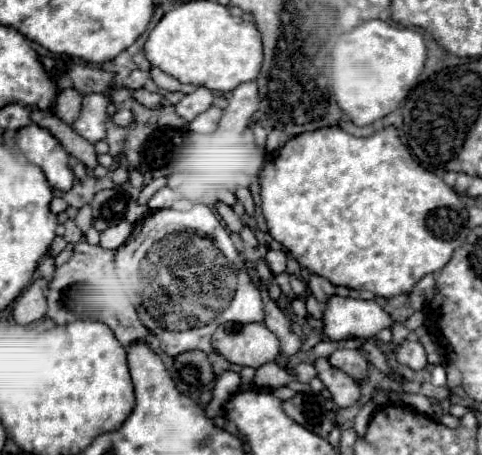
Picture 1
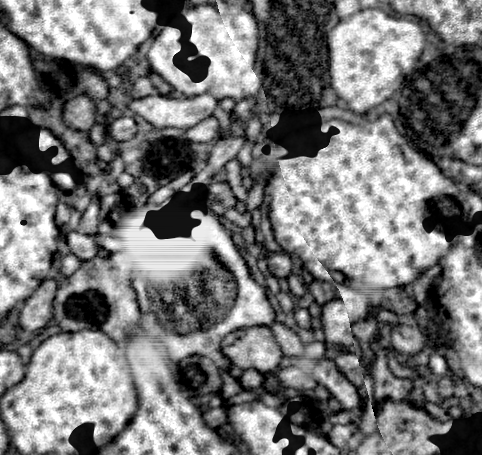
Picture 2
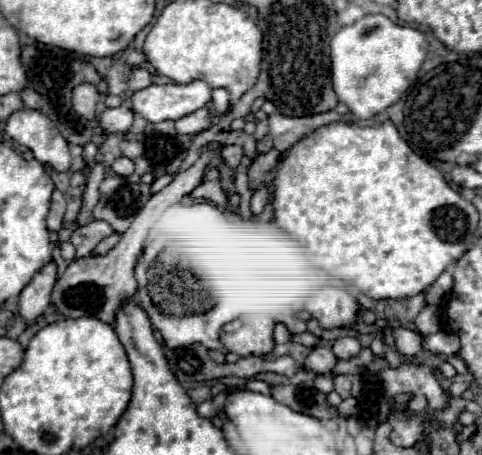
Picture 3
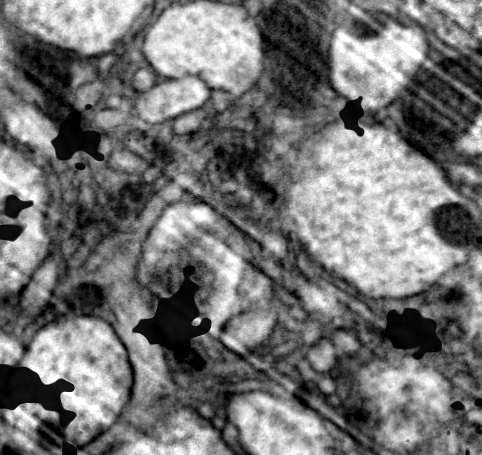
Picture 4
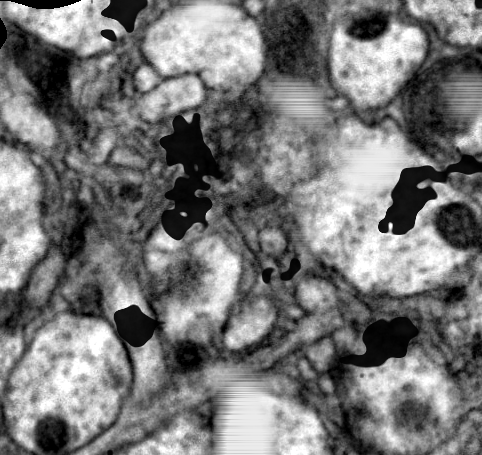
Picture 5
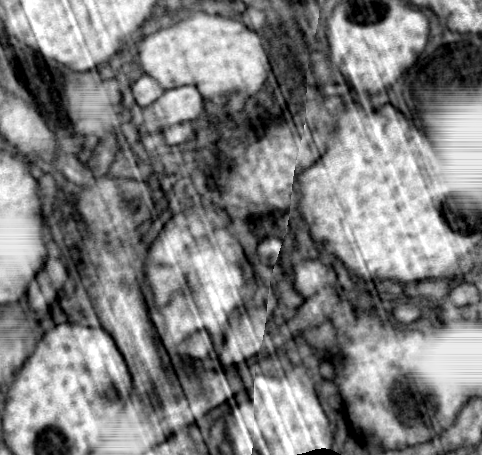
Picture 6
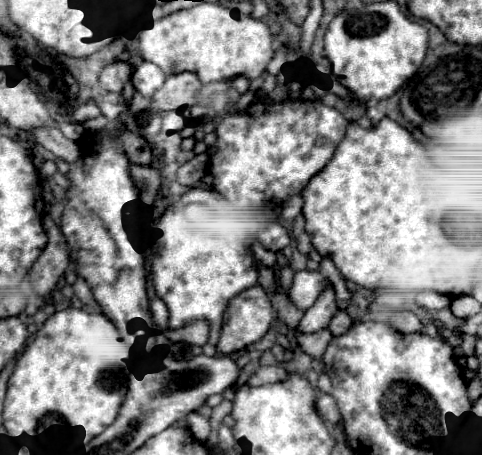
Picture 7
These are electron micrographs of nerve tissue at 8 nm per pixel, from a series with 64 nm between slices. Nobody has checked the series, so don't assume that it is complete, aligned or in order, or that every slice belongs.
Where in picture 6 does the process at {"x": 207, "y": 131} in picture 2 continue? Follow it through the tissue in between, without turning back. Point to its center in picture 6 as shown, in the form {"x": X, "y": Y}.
{"x": 178, "y": 134}

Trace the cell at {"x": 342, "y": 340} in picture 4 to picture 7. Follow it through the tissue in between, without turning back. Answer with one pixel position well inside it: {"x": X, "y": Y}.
{"x": 341, "y": 323}

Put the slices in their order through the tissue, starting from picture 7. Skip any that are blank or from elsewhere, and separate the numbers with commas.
7, 6, 5, 4, 3, 2, 1

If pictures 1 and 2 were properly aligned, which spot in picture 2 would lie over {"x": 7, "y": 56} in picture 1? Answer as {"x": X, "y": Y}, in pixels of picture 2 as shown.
{"x": 11, "y": 65}

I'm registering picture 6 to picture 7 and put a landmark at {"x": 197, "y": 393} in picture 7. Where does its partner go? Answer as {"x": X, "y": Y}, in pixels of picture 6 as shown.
{"x": 196, "y": 406}

